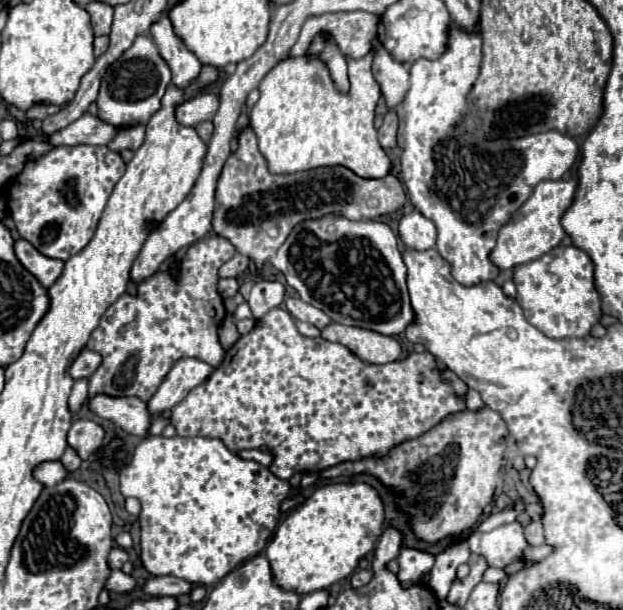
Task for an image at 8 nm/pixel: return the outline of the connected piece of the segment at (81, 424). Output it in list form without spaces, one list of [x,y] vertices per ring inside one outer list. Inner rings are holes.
[[[73,420],[69,434],[67,434],[67,446],[71,446],[81,460],[87,460],[103,442],[103,428],[91,420]]]

